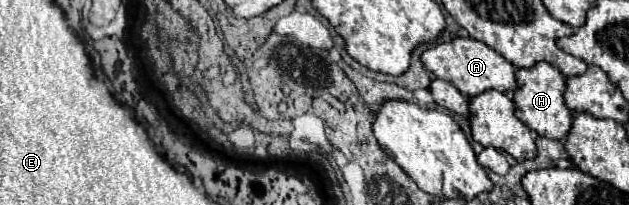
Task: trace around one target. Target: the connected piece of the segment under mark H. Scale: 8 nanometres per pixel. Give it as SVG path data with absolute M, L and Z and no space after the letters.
M537 62L531 68L515 70L515 80L517 80L517 88L513 90L515 116L539 136L553 140L563 140L571 130L571 110L567 110L563 102L563 78L565 76L547 62Z

